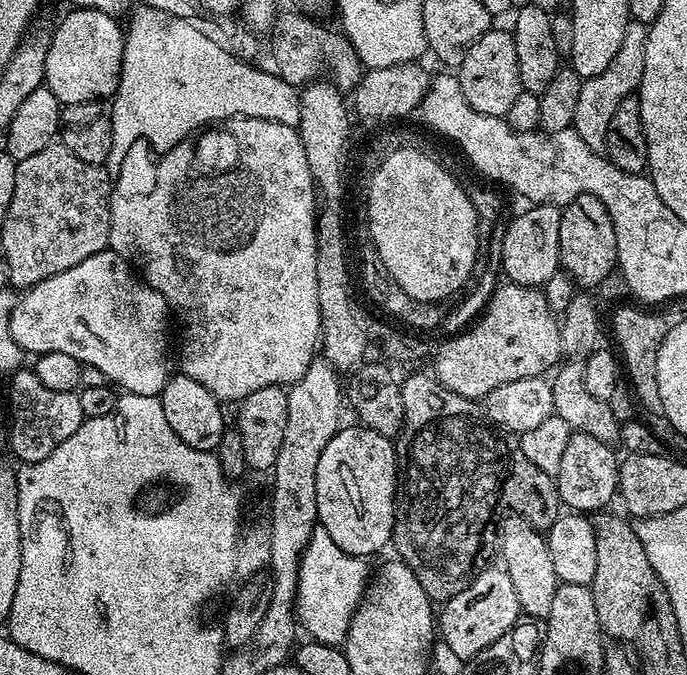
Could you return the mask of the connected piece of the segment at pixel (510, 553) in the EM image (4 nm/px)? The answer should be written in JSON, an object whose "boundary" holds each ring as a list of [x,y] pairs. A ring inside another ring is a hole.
{"boundary":[[[515,514],[505,517],[500,524],[500,556],[504,559],[504,572],[510,574],[510,582],[514,582],[514,594],[518,594],[521,613],[528,618],[546,618],[550,614],[550,605],[558,581],[545,533],[541,529],[539,532],[531,524],[531,519]]]}

